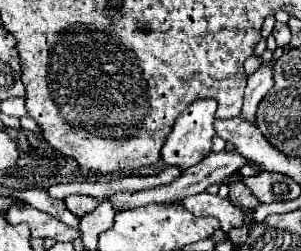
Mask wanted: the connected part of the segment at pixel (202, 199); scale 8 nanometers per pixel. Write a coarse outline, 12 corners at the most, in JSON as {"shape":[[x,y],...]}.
{"shape":[[209,193],[183,199],[195,217],[217,217],[225,233],[243,223],[243,211]]}

